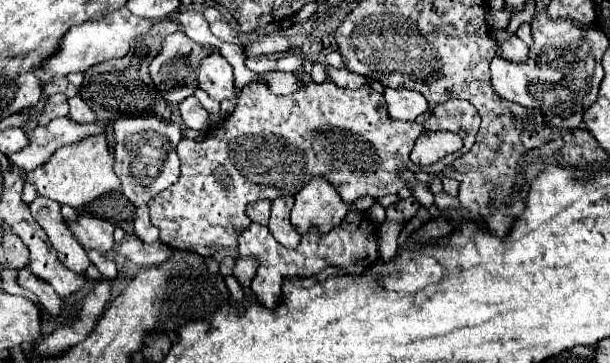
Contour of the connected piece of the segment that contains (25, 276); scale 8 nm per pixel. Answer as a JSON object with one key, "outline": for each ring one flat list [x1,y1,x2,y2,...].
{"outline":[[20,269,18,271,18,283,28,289,30,293,36,295,36,299,42,303,42,307,50,313,50,315,58,315,58,311,62,309,62,301,58,297,58,293,42,279,38,279,36,275,30,273,30,269]]}

